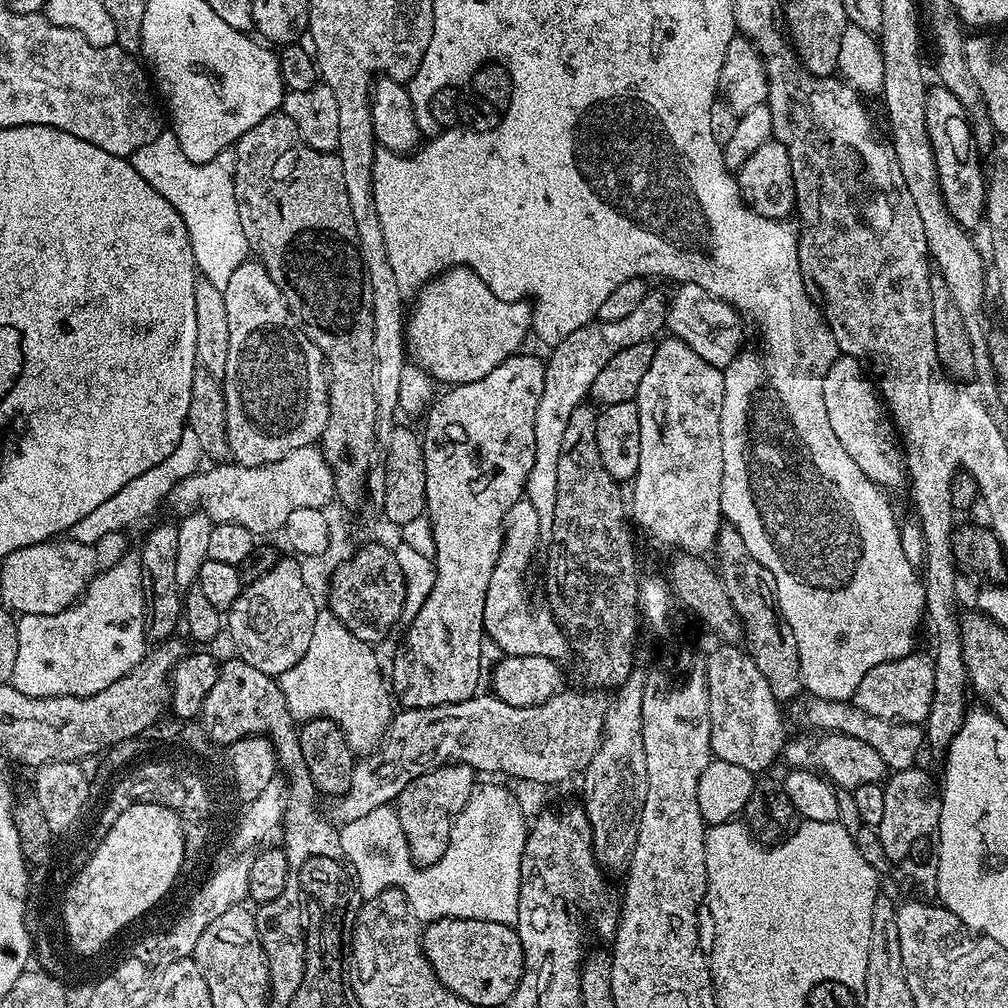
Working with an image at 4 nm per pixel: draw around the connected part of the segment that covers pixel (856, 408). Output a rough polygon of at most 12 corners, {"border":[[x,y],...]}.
{"border":[[863,364],[823,380],[829,429],[877,487],[907,483],[903,445]]}

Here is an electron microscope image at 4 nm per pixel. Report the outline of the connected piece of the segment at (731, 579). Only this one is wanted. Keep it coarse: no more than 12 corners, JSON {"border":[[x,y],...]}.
{"border":[[731,526],[714,564],[746,651],[776,700],[802,692],[772,575]]}

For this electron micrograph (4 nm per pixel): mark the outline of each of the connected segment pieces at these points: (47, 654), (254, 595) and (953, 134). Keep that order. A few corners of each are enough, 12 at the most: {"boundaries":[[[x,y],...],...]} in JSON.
{"boundaries":[[[140,562],[17,619],[10,682],[93,696],[150,647]],[[277,559],[226,613],[235,655],[275,678],[310,646],[318,605]],[[943,86],[924,111],[954,222],[985,223],[988,186],[968,112]]]}

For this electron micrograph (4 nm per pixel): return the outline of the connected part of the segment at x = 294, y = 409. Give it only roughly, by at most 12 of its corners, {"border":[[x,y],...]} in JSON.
{"border":[[259,260],[224,287],[229,457],[315,445],[328,370]]}

